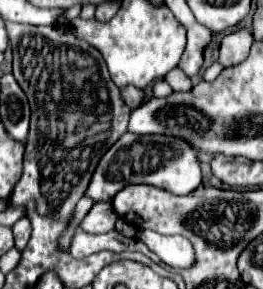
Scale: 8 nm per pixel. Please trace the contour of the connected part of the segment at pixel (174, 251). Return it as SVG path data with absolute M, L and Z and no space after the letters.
M142 229L138 232L137 238L142 240L165 264L178 266L183 270L189 269L194 264L194 248L183 236L164 236Z

